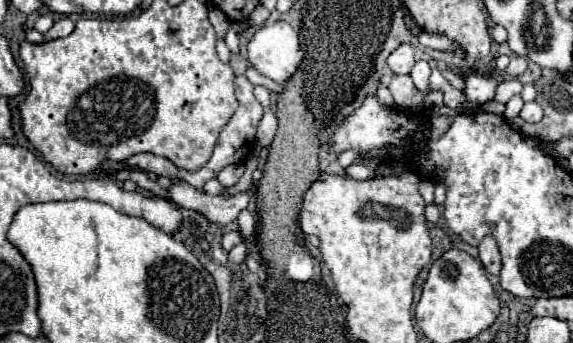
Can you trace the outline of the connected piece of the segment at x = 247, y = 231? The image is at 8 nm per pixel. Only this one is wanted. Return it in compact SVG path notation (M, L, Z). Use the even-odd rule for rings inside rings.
M246 209L240 211L238 225L240 225L240 235L244 237L244 241L248 241L256 247L256 219Z

